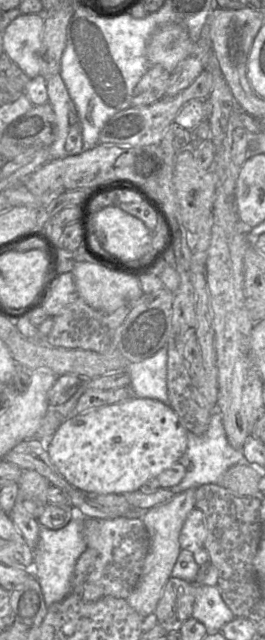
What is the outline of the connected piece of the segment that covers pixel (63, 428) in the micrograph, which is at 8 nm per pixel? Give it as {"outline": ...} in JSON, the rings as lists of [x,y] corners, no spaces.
{"outline":[[[133,395],[83,413],[74,412],[58,427],[47,452],[73,487],[99,494],[126,494],[179,462],[187,438],[188,431],[169,404]]]}

